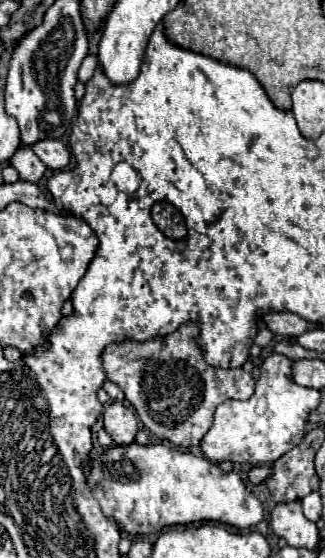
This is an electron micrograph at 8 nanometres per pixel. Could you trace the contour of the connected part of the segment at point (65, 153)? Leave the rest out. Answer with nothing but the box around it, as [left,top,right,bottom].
[32,139,70,171]

